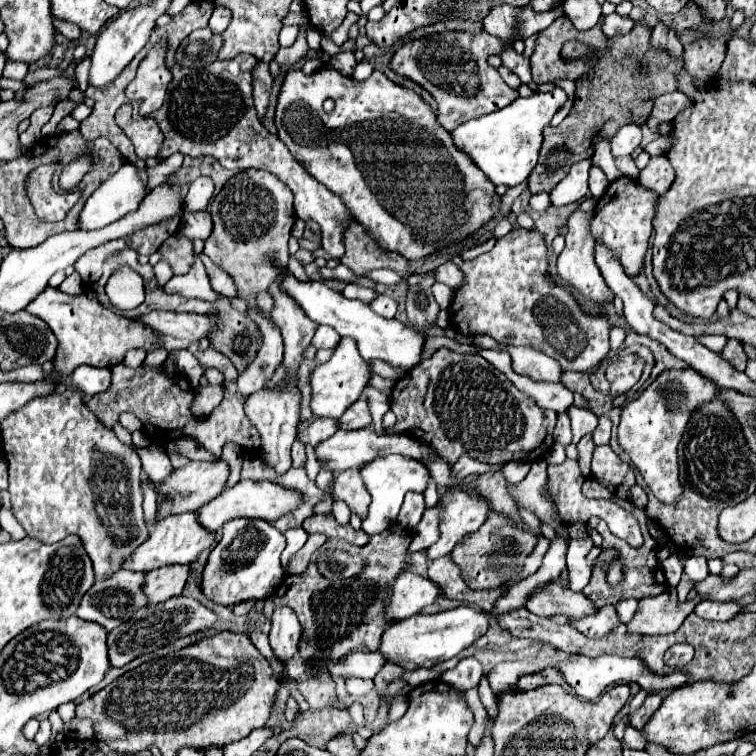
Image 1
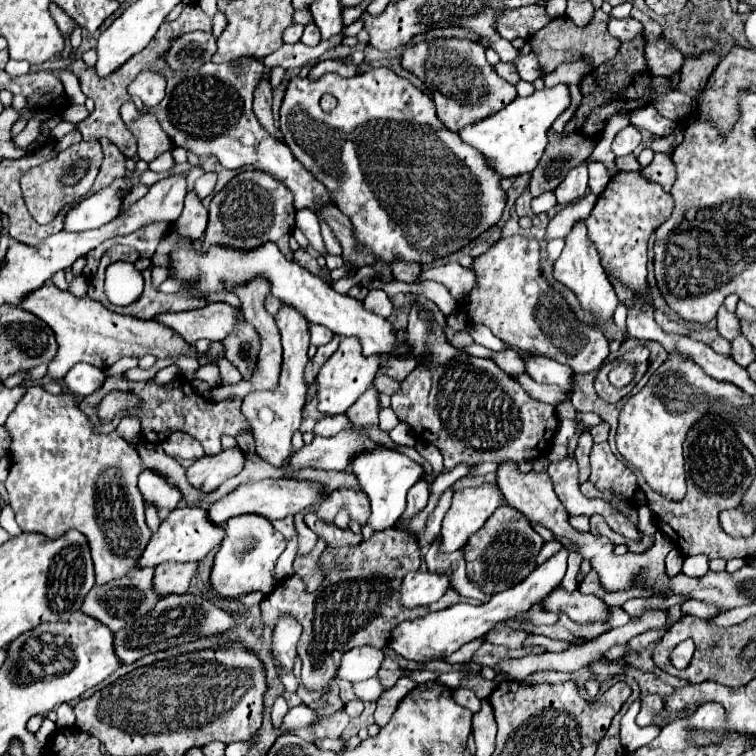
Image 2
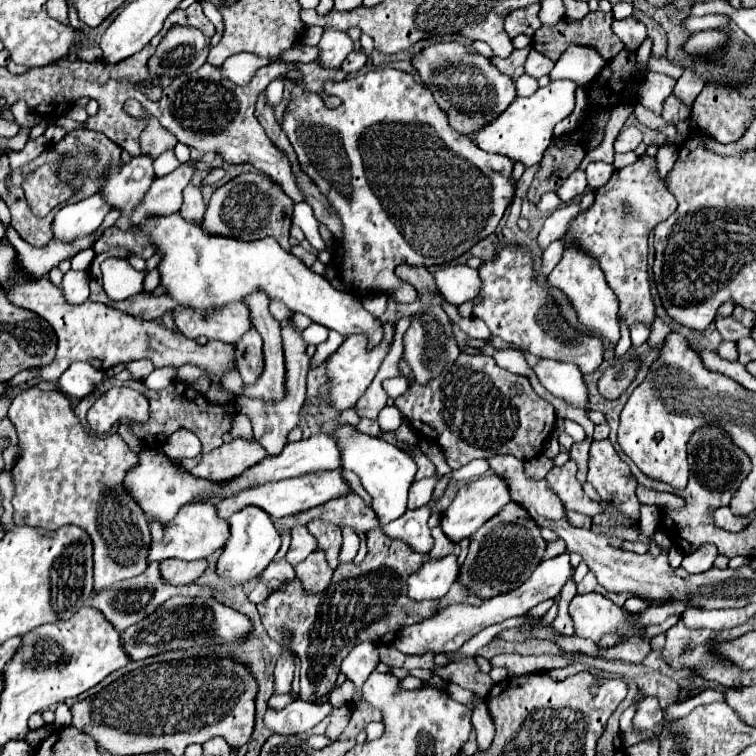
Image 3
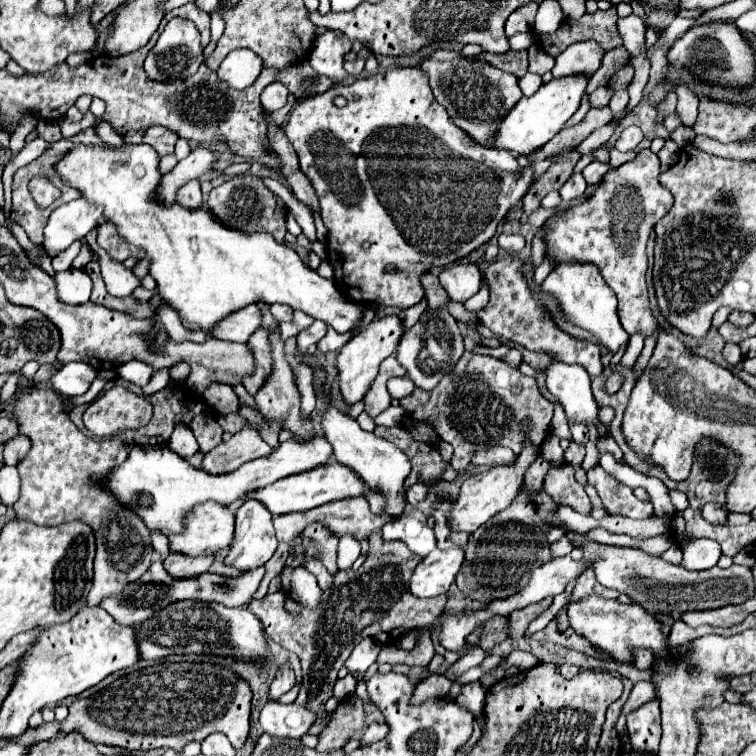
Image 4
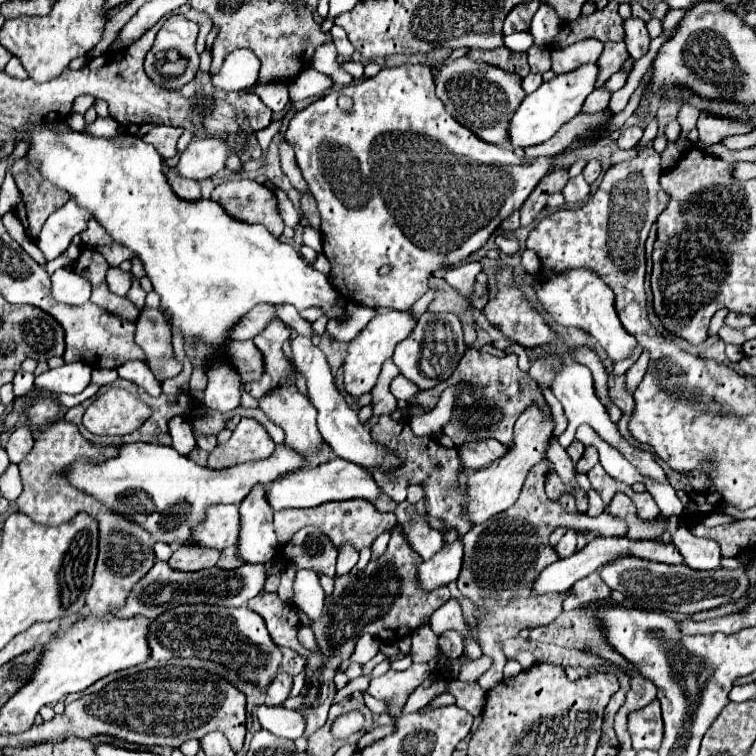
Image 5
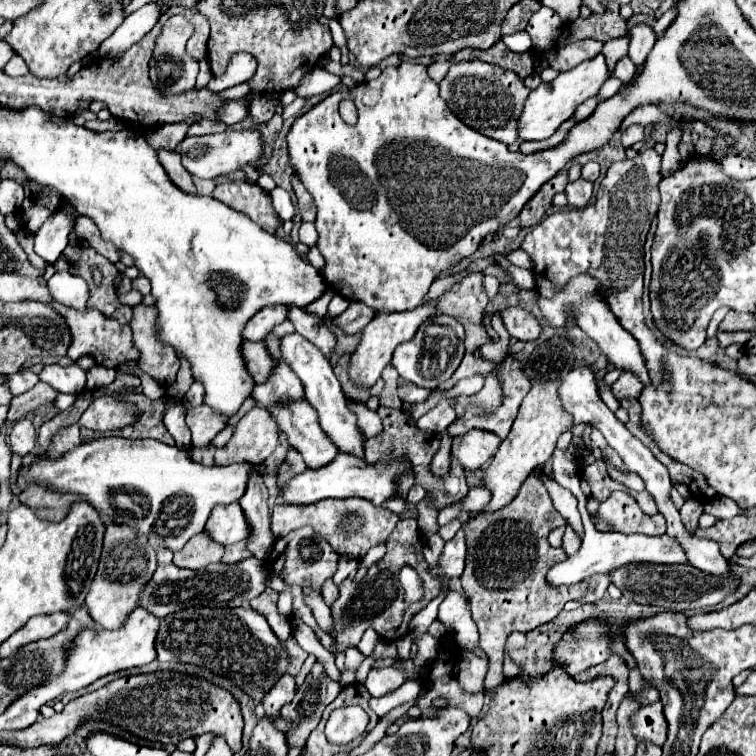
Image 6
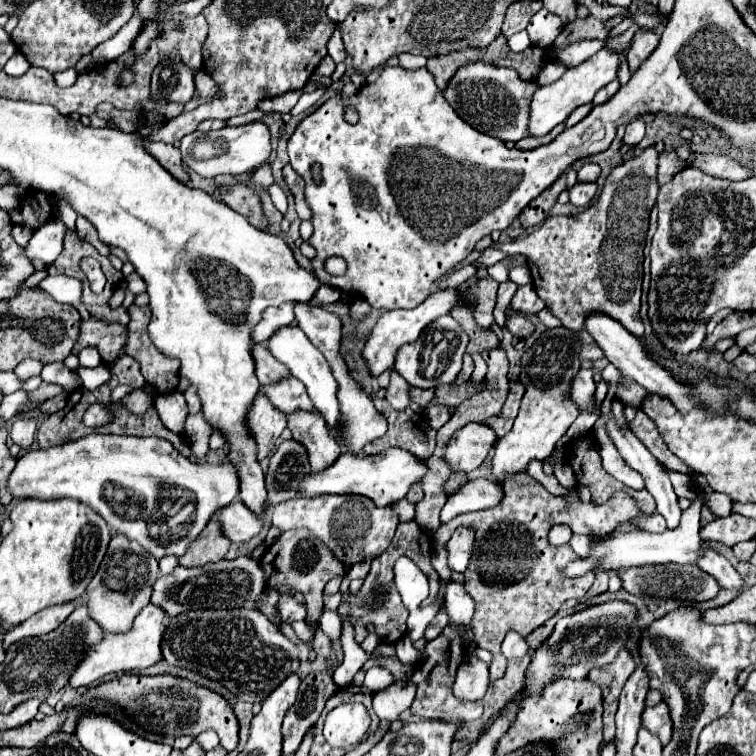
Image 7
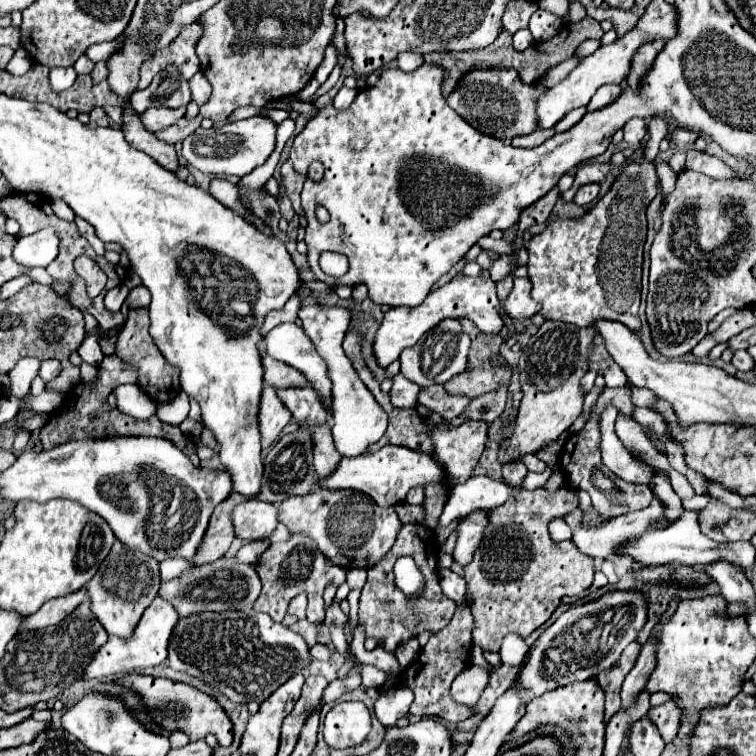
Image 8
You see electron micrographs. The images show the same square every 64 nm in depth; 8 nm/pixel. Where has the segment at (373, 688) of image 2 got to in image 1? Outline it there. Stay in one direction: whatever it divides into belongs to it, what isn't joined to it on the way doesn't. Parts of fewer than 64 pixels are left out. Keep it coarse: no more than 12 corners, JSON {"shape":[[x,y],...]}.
{"shape":[[346,678],[352,696],[366,696],[374,688],[372,680]]}

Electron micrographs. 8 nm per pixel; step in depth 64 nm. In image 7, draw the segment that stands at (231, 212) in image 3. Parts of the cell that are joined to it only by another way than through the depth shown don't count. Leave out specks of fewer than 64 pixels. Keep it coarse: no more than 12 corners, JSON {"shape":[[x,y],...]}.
{"shape":[[228,186],[222,200],[256,228],[268,228],[252,186]]}

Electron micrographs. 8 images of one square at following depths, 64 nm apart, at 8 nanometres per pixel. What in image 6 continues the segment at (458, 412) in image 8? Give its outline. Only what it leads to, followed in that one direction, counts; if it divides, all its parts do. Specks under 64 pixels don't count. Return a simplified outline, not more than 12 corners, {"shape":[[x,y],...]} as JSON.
{"shape":[[400,378],[400,396],[406,404],[418,404],[430,396],[416,384]]}

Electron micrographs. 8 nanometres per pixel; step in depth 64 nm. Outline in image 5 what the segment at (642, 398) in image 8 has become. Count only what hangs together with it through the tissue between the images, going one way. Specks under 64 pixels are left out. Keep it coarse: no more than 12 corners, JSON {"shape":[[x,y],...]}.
{"shape":[[642,352],[638,366],[626,372],[626,388],[636,392],[646,374],[648,352]]}

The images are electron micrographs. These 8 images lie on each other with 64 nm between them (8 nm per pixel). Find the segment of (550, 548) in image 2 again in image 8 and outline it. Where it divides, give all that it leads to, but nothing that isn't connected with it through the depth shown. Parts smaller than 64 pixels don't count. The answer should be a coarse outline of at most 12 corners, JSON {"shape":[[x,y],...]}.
{"shape":[[664,504],[586,526],[580,510],[564,520],[580,552],[596,560],[664,518]]}

